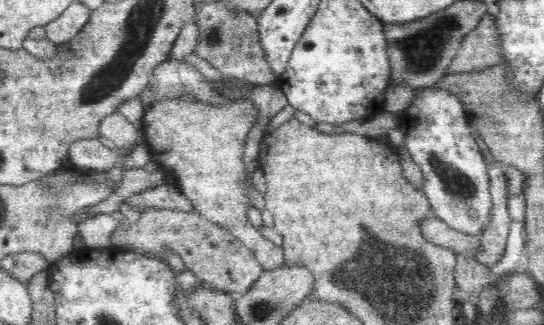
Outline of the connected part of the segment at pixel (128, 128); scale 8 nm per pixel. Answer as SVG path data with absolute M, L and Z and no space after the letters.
M117 111L105 116L99 126L99 136L107 137L118 148L126 148L139 144L139 127L132 124L121 112Z

